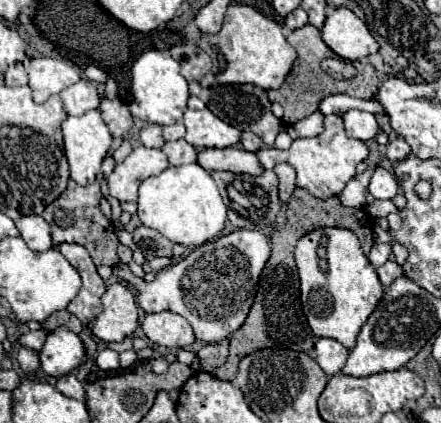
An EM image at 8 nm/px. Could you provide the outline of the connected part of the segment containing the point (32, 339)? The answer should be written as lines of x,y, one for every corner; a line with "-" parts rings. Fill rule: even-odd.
41,329
41,331
31,331
31,333
27,333
27,335
21,337
21,345
39,351
39,349
43,347
47,335
49,335
49,331
45,331
45,329

